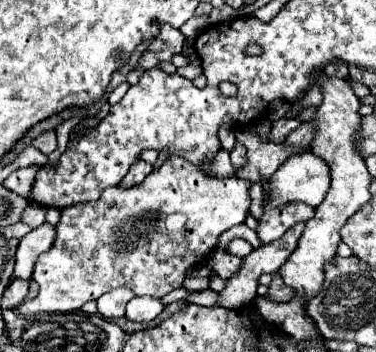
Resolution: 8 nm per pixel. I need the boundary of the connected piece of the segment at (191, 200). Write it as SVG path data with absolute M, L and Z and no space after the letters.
M172 155L140 185L128 189L122 189L120 185L108 187L98 201L64 207L62 219L56 225L56 241L50 251L38 257L34 267L32 279L40 285L40 293L36 299L22 305L22 313L72 313L114 287L128 287L138 297L164 297L166 293L182 287L186 269L208 261L208 257L204 255L208 255L216 247L218 237L224 231L238 223L244 223L252 201L248 189L250 181L246 179L210 177L192 163L186 163L186 159Z

